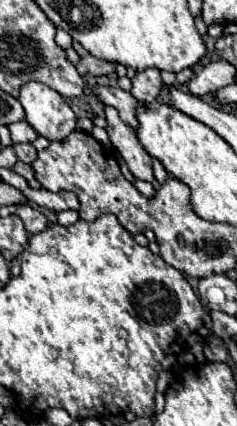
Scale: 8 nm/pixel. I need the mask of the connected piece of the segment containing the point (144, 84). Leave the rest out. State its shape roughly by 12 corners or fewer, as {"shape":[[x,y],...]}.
{"shape":[[158,70],[132,78],[132,96],[152,104],[162,88]]}

